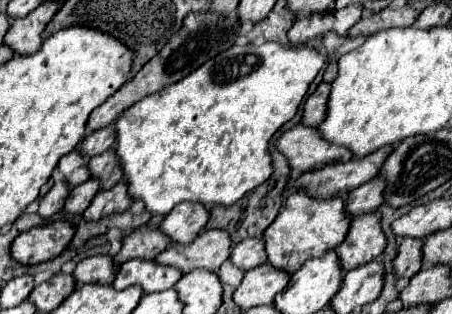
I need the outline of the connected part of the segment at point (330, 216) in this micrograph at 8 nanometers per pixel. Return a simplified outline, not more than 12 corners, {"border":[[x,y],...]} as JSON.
{"border":[[346,196],[284,200],[264,232],[268,262],[294,274],[342,244]]}

